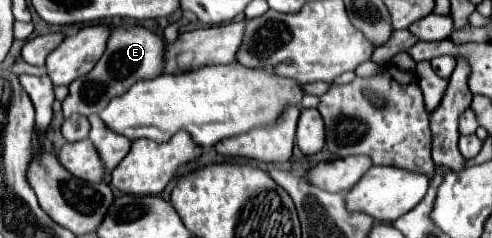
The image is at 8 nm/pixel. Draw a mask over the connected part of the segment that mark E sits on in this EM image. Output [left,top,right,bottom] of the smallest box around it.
[62,26,164,118]

